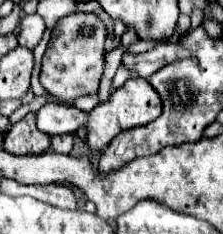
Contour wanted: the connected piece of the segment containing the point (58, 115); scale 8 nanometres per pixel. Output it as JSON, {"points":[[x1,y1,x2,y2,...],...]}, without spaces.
{"points":[[46,104,36,112,38,128,48,136,74,134,80,126,86,124,86,118,86,112,70,104]]}

